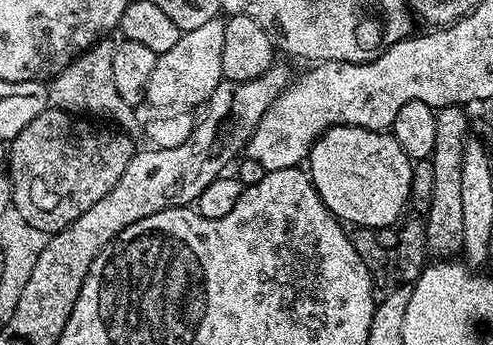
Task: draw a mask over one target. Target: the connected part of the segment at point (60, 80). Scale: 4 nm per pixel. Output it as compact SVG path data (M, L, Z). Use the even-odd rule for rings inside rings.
M99 38L86 52L73 58L67 67L56 77L49 80L48 102L51 108L66 110L73 115L95 117L94 115L110 115L116 118L115 124L129 137L139 138L144 131L139 110L122 99L115 90L114 51L117 44L111 38Z

